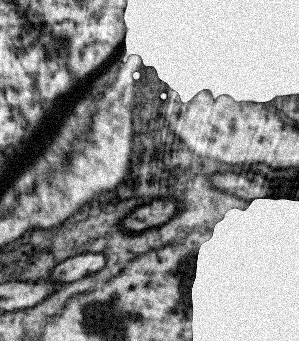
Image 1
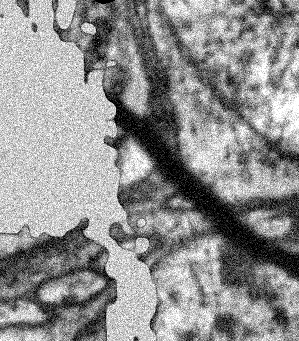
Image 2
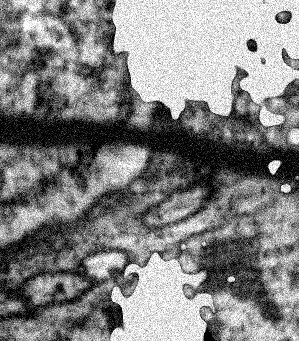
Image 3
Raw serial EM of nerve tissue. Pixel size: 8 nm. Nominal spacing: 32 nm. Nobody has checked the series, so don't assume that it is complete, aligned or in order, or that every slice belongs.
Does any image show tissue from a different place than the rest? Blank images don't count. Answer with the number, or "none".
none

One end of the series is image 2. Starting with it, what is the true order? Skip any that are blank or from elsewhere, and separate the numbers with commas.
2, 3, 1

